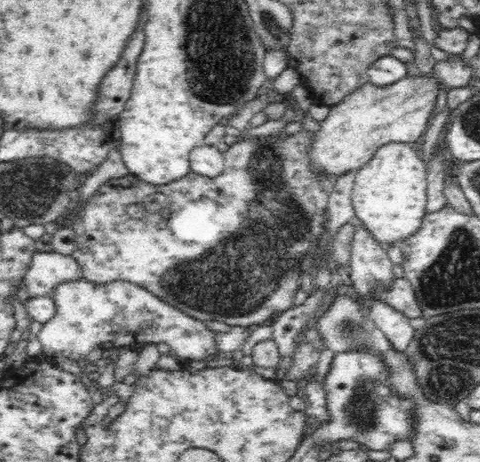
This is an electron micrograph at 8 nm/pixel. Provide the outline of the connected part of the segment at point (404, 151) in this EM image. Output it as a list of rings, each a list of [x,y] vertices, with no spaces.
[[[389,143],[378,149],[372,160],[355,172],[352,192],[355,217],[386,248],[414,235],[427,214],[428,172],[420,155],[414,145]]]

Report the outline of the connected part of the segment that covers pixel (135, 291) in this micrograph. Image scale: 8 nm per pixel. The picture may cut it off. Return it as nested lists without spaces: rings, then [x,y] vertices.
[[[82,278],[60,284],[49,296],[56,307],[54,318],[33,329],[33,335],[41,342],[42,350],[37,359],[66,356],[81,361],[94,348],[129,347],[137,351],[146,344],[166,343],[173,355],[188,360],[207,360],[221,357],[216,347],[216,334],[204,325],[204,321],[188,316],[181,310],[166,304],[144,288],[116,280],[110,284],[94,284]]]

